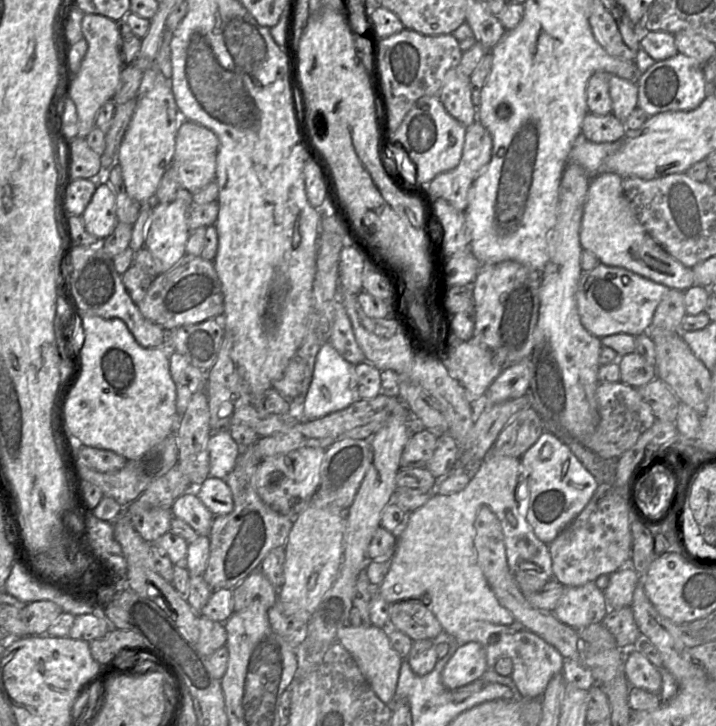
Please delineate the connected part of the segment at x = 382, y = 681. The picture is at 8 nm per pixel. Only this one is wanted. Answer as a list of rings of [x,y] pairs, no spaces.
[[[348,624],[338,632],[338,643],[353,657],[378,698],[387,706],[392,707],[403,659],[392,647],[388,629],[374,625],[357,627]]]

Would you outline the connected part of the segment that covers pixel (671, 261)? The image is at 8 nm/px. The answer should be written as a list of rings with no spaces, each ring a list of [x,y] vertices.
[[[601,172],[591,178],[580,227],[580,243],[584,250],[594,254],[600,263],[630,270],[670,289],[685,291],[695,286],[694,272],[672,257],[639,222],[622,188],[623,178],[614,172]]]

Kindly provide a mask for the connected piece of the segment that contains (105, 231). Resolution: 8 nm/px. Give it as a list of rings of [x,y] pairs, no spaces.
[[[100,181],[81,216],[86,231],[99,240],[109,237],[118,224],[116,196],[107,181]]]

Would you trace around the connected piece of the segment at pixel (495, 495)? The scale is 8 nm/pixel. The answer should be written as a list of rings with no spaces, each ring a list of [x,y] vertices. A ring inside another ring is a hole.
[[[488,454],[471,475],[470,482],[462,491],[449,495],[435,494],[421,508],[408,513],[404,526],[398,532],[390,569],[383,582],[377,587],[376,594],[390,604],[407,600],[422,601],[436,616],[446,637],[453,637],[459,629],[477,621],[506,626],[514,625],[516,623],[514,616],[500,604],[478,563],[474,546],[474,522],[479,508],[488,506],[500,522],[507,562],[512,574],[515,575],[517,572],[530,573],[546,582],[553,578],[552,560],[548,545],[536,537],[516,501],[516,487],[520,475],[520,458]]]

